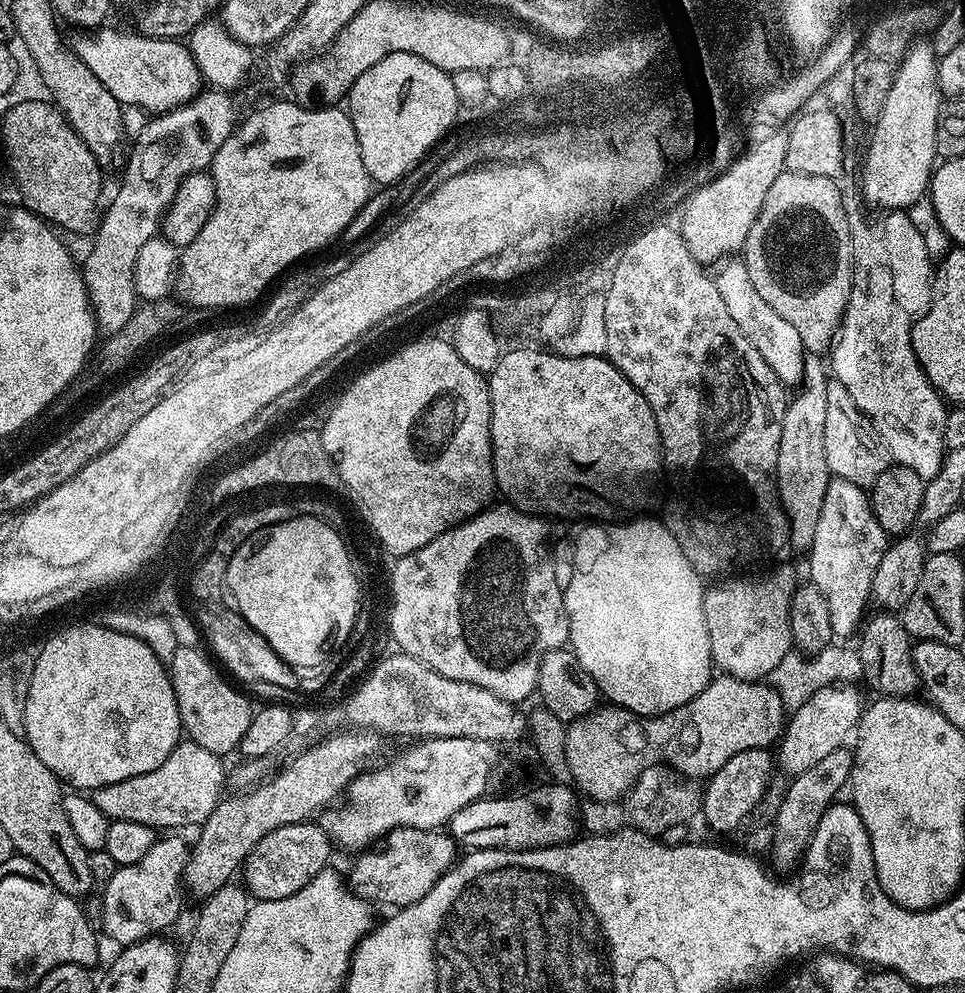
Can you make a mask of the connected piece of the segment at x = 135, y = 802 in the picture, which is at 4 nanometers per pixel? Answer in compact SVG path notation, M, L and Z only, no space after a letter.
M181 742L166 758L166 762L162 762L162 766L146 774L138 774L134 778L126 778L122 782L97 788L91 793L90 799L94 802L94 806L98 806L98 810L102 810L102 814L108 816L109 821L142 822L142 826L150 826L153 830L184 830L180 828L188 828L191 824L200 826L210 818L210 814L220 805L225 795L224 763L221 757L202 746Z

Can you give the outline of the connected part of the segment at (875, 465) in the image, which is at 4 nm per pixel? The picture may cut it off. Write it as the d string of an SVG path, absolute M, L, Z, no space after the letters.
M835 378L829 379L826 386L826 462L833 477L846 482L854 482L854 486L865 490L871 489L878 474L882 474L894 463L886 442L880 437L880 432L874 427L870 417L862 410L858 410L854 398L850 398L850 390L846 390L846 386L842 386L842 382Z

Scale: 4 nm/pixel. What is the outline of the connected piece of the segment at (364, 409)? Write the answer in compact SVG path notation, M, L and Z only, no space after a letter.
M428 336L425 340L412 340L405 348L397 350L393 356L377 362L373 368L368 368L344 393L340 401L331 405L331 412L323 429L318 433L318 439L325 454L336 467L341 481L352 497L355 507L360 507L366 523L372 527L371 535L379 540L381 549L393 557L399 558L414 550L424 548L434 538L438 538L447 528L455 528L466 520L471 520L493 503L492 492L497 491L496 475L492 473L492 403L490 390L485 373L474 370L474 366L466 366L462 358L454 350L447 339L439 340L436 336Z

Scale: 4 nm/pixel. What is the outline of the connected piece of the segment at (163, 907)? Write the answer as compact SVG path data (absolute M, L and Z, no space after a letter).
M180 834L161 835L150 850L133 864L121 864L114 878L108 884L103 885L102 897L104 902L104 914L102 932L109 936L116 943L116 946L127 946L136 944L139 940L145 940L148 936L163 933L163 928L168 928L180 916L180 911L184 908L184 871L188 866L190 857L189 841L184 841Z

